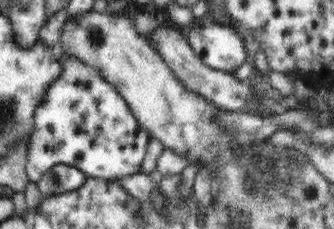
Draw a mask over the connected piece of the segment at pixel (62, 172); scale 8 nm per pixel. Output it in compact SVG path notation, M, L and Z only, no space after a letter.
M61 163L49 170L36 184L43 196L52 196L76 190L86 179L80 169Z

